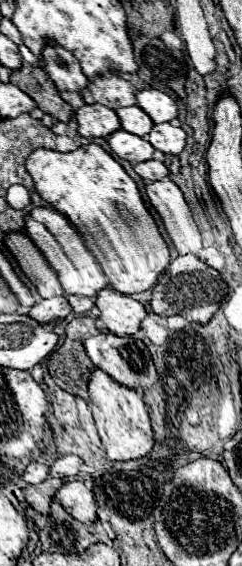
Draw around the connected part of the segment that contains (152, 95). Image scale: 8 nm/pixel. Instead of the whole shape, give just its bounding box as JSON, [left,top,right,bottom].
[137,89,179,123]

